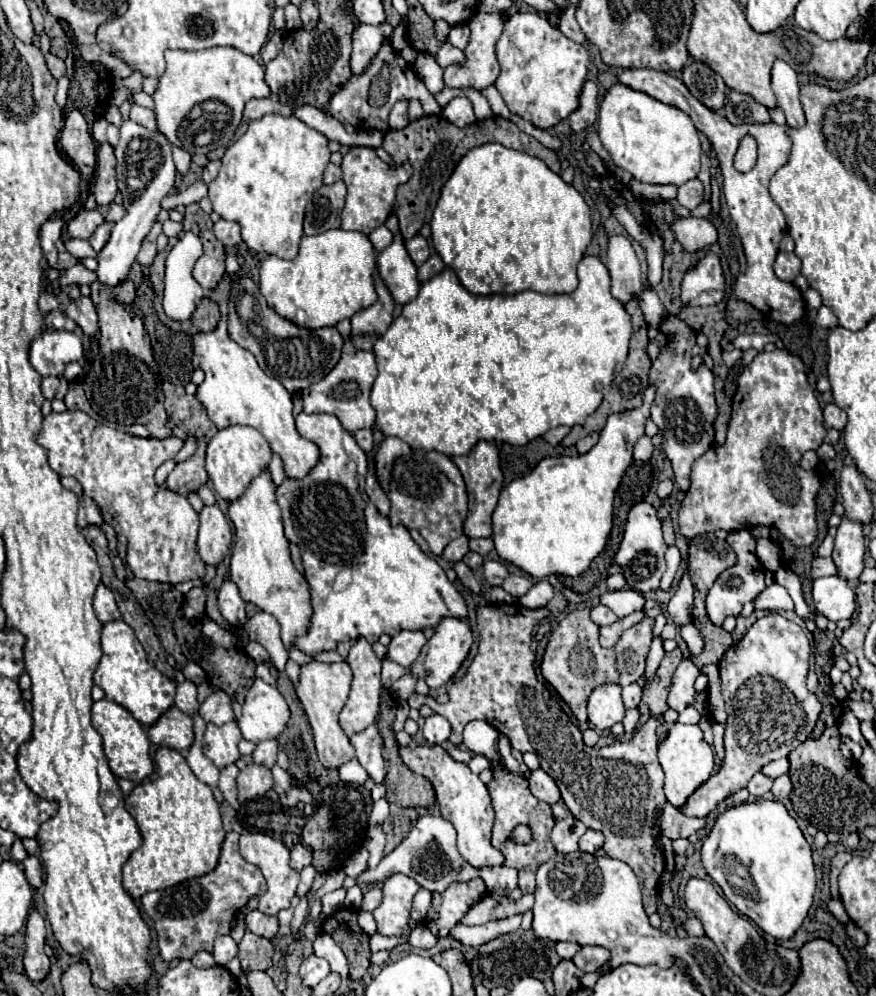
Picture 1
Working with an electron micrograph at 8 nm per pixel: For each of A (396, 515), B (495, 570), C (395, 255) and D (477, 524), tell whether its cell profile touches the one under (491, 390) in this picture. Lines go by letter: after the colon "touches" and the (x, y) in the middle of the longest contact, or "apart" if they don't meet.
A: touches (418, 448)
B: apart
C: touches (416, 295)
D: touches (473, 446)

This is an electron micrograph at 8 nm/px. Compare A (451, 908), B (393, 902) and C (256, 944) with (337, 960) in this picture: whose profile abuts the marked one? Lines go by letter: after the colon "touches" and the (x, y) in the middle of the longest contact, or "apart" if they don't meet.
A: apart
B: apart
C: apart

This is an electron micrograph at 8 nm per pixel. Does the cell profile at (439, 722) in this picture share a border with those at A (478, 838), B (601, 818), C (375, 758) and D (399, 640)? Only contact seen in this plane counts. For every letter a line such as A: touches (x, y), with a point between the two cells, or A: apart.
A: touches (434, 744)
B: touches (447, 720)
C: apart
D: apart

